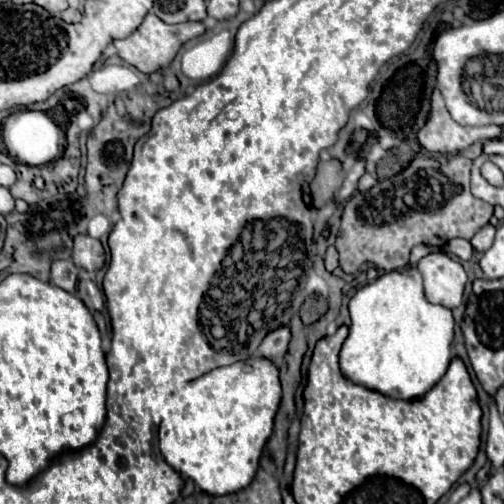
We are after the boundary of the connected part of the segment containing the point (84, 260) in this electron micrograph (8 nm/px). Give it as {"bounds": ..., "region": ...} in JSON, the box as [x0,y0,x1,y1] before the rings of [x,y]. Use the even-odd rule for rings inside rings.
{"bounds":[73,234,105,272],"region":[[[77,234],[73,238],[73,262],[89,272],[97,272],[105,264],[105,250],[97,238]]]}

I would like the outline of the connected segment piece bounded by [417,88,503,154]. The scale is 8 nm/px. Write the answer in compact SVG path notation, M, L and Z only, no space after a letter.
M433 90L431 96L431 114L427 124L417 132L417 140L419 144L429 150L429 152L461 152L463 148L471 146L473 142L481 142L481 140L495 140L501 138L503 130L497 124L489 124L489 126L481 126L481 128L473 128L473 126L461 126L457 124L443 102L443 96L439 94L439 90Z

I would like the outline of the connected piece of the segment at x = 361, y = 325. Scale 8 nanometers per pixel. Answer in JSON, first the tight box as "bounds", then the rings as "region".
{"bounds":[339,266,455,400],"region":[[[407,266],[401,270],[385,272],[377,280],[359,288],[349,300],[349,314],[349,336],[345,338],[339,352],[339,366],[347,380],[353,380],[355,384],[361,384],[363,388],[369,388],[373,392],[381,392],[383,396],[407,400],[427,394],[447,372],[447,366],[451,362],[449,344],[453,340],[455,320],[449,308],[427,302],[423,294],[423,280],[417,268]]]}

